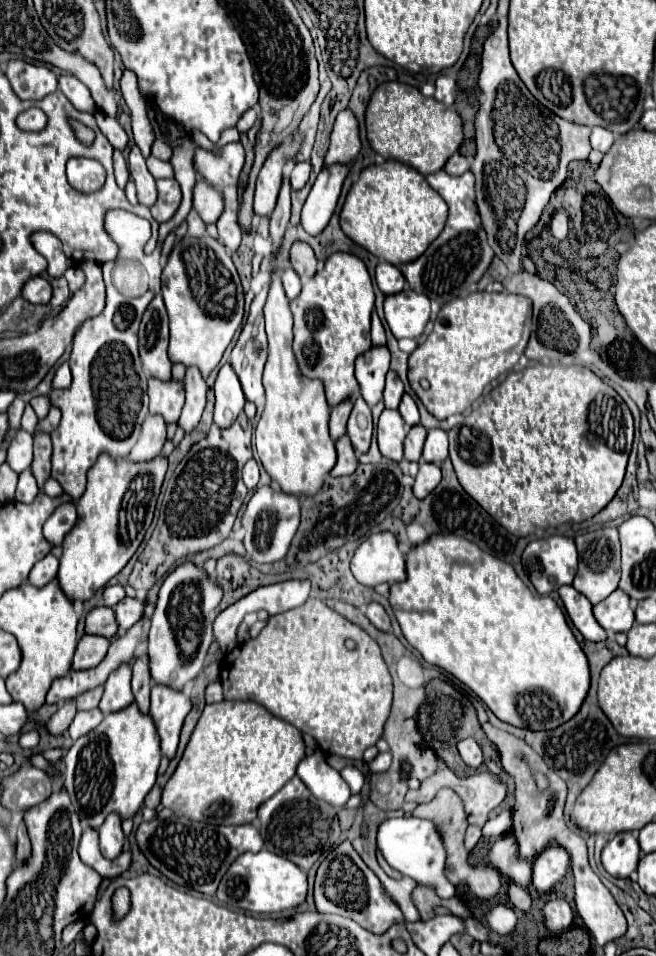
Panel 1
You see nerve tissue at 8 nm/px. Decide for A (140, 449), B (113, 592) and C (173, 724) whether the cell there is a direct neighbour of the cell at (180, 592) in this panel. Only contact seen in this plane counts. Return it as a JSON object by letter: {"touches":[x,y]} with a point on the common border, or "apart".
{"A":"apart","B":"apart","C":{"touches":[170,686]}}

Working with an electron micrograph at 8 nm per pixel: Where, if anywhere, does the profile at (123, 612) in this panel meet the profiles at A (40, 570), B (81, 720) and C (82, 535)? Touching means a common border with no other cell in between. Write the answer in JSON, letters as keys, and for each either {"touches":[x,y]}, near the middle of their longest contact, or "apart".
{"A":"apart","B":"apart","C":"apart"}

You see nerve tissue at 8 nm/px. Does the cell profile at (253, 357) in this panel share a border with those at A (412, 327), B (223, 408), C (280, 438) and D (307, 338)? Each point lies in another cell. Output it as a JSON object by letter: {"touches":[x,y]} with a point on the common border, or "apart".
{"A":"apart","B":{"touches":[237,377]},"C":{"touches":[266,340]},"D":"apart"}

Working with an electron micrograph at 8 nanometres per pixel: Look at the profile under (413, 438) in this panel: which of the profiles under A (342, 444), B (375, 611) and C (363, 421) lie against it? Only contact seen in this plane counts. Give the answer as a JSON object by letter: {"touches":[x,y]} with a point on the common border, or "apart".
{"A":"apart","B":"apart","C":"apart"}

